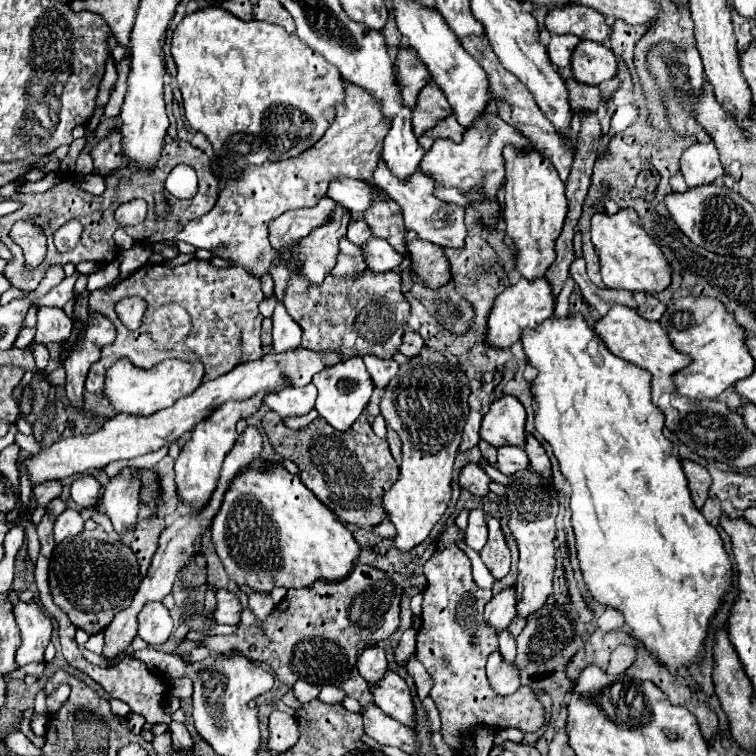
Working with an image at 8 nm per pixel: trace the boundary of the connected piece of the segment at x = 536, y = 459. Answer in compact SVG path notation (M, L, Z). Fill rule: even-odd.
M527 434L525 452L527 452L527 456L529 456L531 468L533 468L539 476L551 480L551 478L553 478L553 476L551 476L551 462L549 462L549 458L547 458L543 446L533 438L533 434Z

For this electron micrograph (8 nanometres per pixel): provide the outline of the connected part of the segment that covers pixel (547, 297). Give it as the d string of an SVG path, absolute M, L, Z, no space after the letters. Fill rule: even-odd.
M519 280L515 286L509 286L505 292L501 292L495 302L493 308L487 316L487 332L485 332L485 344L491 348L511 348L517 340L521 340L523 330L535 330L537 326L541 326L551 314L553 314L555 302L553 302L553 294L551 294L551 286L547 284L547 280Z

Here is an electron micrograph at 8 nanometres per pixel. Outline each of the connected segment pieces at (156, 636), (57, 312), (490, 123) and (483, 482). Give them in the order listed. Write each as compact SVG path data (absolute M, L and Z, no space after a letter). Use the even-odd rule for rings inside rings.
M149 602L139 612L137 634L151 646L163 644L173 630L173 620L161 602Z
M41 306L37 312L37 334L35 334L35 342L37 344L63 344L67 342L67 338L71 336L73 330L73 322L71 318L67 318L67 314L61 308L49 308L49 306Z
M487 112L475 124L465 132L467 128L457 122L457 118L451 114L445 120L439 120L435 128L425 132L419 138L419 144L423 150L431 150L421 160L421 170L431 174L435 180L435 196L447 202L455 202L459 206L471 206L471 200L467 198L469 192L483 192L485 200L495 200L499 190L505 184L505 158L503 148L507 144L513 144L517 150L525 150L531 142L513 126L503 122L497 114ZM437 138L451 138L451 140L437 140ZM435 142L435 144L433 144ZM459 142L459 144L455 144Z
M467 462L461 470L459 484L465 490L471 490L475 496L485 496L489 492L489 476L483 472L483 468L475 462Z

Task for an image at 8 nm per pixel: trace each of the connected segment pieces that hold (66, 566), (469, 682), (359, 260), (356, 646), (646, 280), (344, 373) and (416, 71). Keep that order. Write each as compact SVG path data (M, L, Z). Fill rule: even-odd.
M103 528L83 530L77 536L65 538L61 544L55 546L49 562L49 588L53 602L69 616L69 620L77 628L83 628L91 634L109 626L113 616L131 604L139 584L141 574L133 550L123 542L119 542L117 534L113 538L113 532L107 534ZM67 546L69 546L69 560L67 560Z
M451 524L439 538L437 550L425 562L427 586L423 590L423 624L417 632L417 660L433 678L429 696L441 712L441 732L445 742L461 750L461 732L473 732L475 726L487 724L491 728L515 726L521 732L535 732L541 728L545 710L531 688L521 686L511 696L499 696L491 690L485 676L485 662L491 652L497 652L497 632L483 628L483 608L491 600L491 590L477 588L471 576L471 562L461 550L459 540L465 532ZM479 640L479 648L471 644Z
M347 238L339 242L339 256L337 266L333 268L335 278L351 278L357 280L367 270L367 264L363 260L363 250L355 244L351 244Z
M355 564L343 580L317 580L307 588L289 590L265 622L259 622L251 610L243 610L243 622L235 634L207 636L203 632L189 632L185 639L199 642L213 652L235 648L249 660L269 664L277 678L289 686L297 680L307 680L317 686L341 686L355 668L359 652L387 640L397 630L399 600L405 588L409 588L409 578L397 572L391 574L365 564Z
M623 208L609 216L605 212L595 212L591 218L591 240L601 264L601 278L607 288L621 290L643 290L657 294L665 290L671 282L671 268L661 256L659 246L643 230L639 216L631 208Z
M359 356L349 358L345 362L339 362L327 370L315 374L313 384L319 390L315 410L319 412L321 418L325 418L333 428L337 428L341 432L347 430L359 418L359 414L365 410L365 406L371 398L371 392L373 392L371 376L369 376L369 372L367 372L367 368Z
M399 50L397 60L395 60L395 74L403 92L403 102L407 106L413 106L417 100L419 90L431 80L427 76L427 68L423 68L423 64L419 64L415 52L411 50Z

